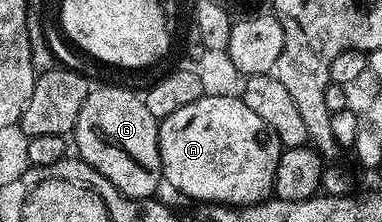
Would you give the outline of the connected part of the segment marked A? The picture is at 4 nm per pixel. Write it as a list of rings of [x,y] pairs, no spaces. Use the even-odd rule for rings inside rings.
[[[201,97],[161,120],[158,134],[162,179],[188,199],[245,206],[273,193],[282,143],[239,97]]]

